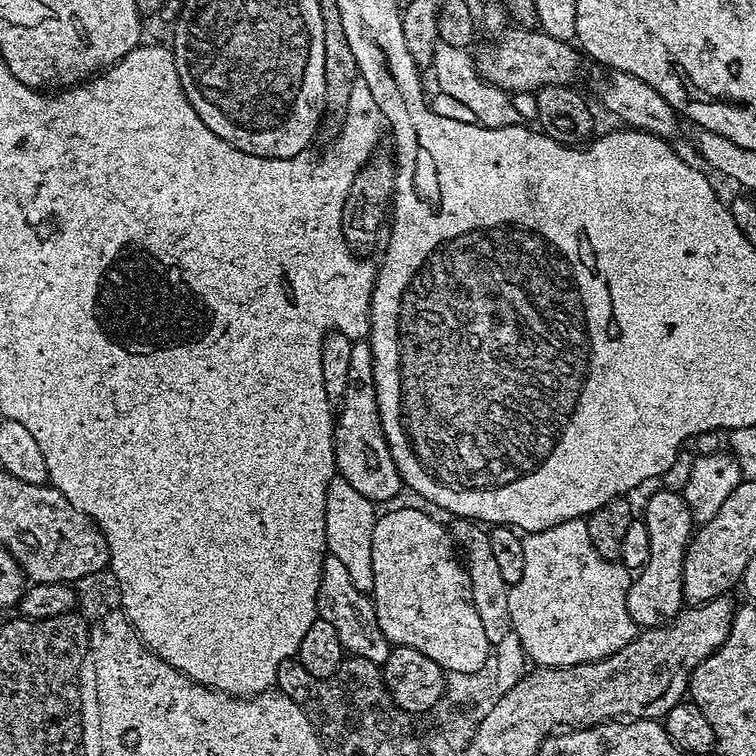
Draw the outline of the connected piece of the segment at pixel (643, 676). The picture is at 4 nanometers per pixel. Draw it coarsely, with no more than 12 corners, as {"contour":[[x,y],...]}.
{"contour":[[725,594],[601,660],[529,671],[533,750],[557,726],[663,721],[726,642]]}

